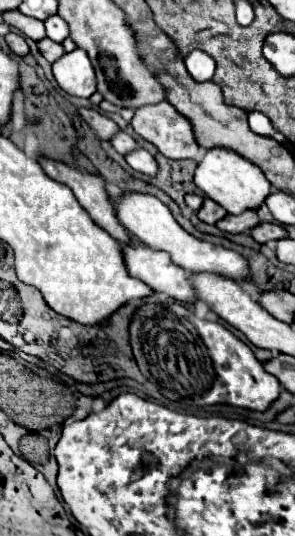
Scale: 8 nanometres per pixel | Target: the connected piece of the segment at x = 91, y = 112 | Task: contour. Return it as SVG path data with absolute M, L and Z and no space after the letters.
M78 108L78 112L80 112L82 120L98 134L100 140L108 140L108 138L112 138L112 134L116 134L118 124L114 120L110 120L108 116L96 112L94 108Z

